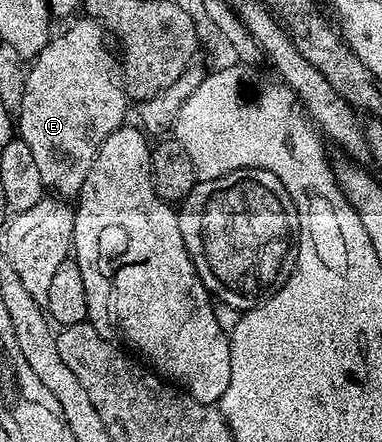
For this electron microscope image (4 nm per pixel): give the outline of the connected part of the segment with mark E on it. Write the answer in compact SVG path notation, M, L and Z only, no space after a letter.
M78 16L70 24L63 34L55 33L50 43L29 63L25 71L23 98L16 111L17 137L28 144L32 157L36 159L43 187L63 200L77 199L104 140L127 121L128 105L122 63L119 55L115 51L113 54L106 43L108 34L102 23L89 16Z

